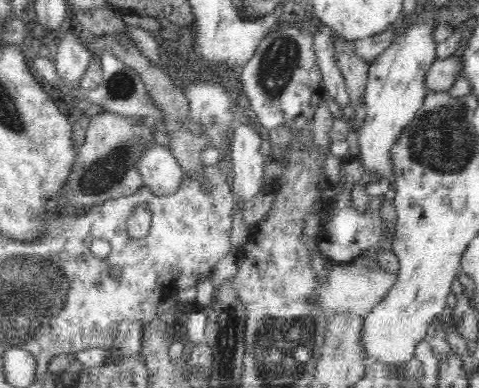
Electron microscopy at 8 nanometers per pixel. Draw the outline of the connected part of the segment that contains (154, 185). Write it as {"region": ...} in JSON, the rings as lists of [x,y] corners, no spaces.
{"region":[[[151,144],[136,159],[135,167],[143,177],[145,186],[149,186],[157,196],[166,196],[180,188],[184,169],[166,146]]]}

